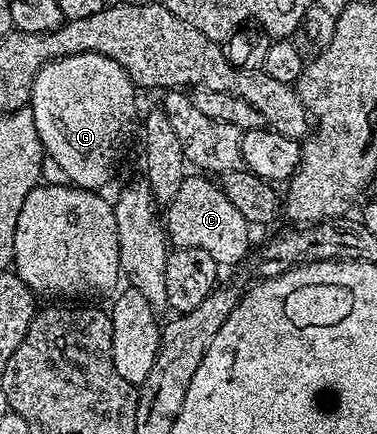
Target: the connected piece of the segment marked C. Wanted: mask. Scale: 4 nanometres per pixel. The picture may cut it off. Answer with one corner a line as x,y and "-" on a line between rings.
200,172
189,173
182,180
182,188
178,188
178,196
167,203
166,210
166,234
173,247
202,248
202,252
214,256
220,268
236,266
247,256
250,224
246,216
234,208
219,181

